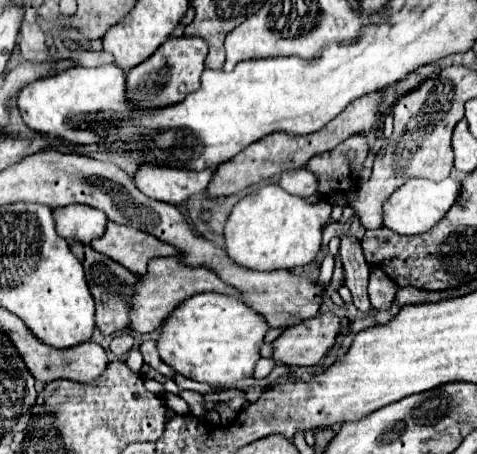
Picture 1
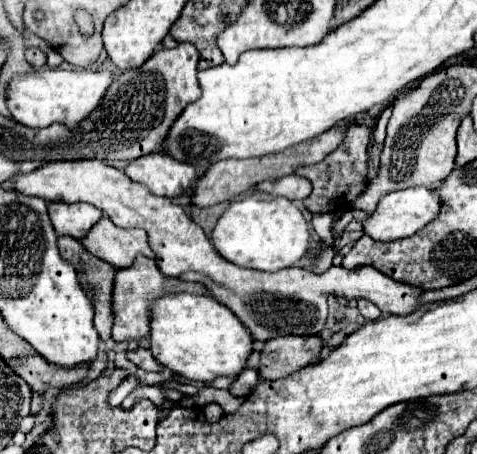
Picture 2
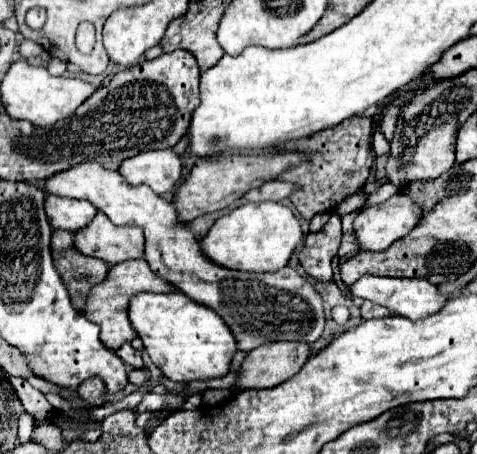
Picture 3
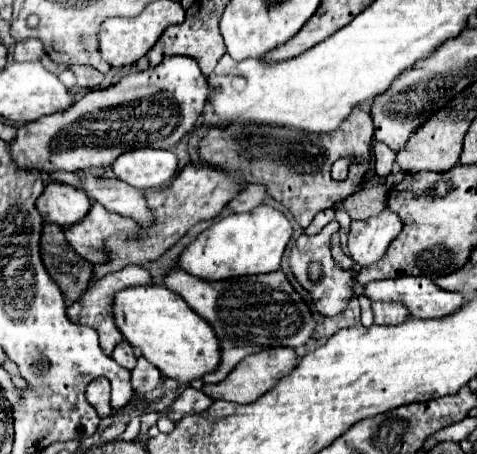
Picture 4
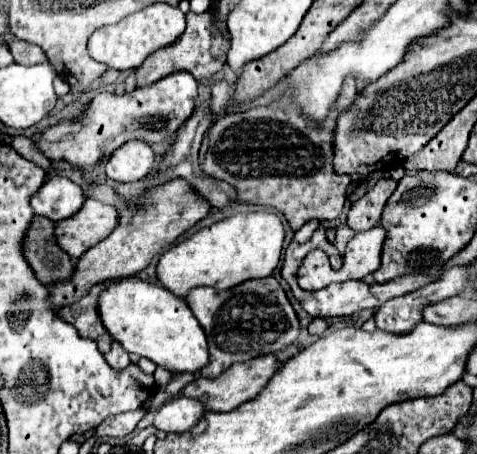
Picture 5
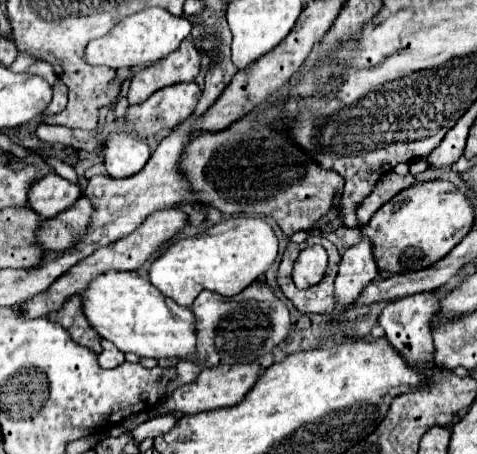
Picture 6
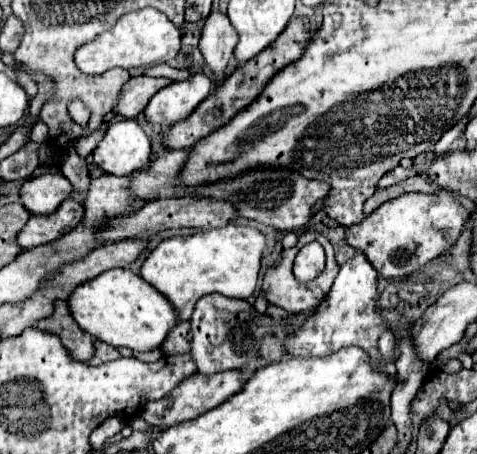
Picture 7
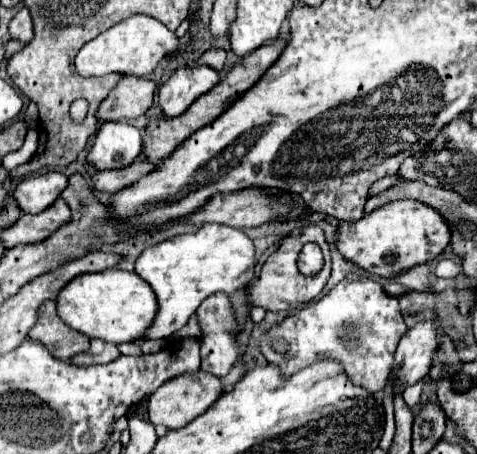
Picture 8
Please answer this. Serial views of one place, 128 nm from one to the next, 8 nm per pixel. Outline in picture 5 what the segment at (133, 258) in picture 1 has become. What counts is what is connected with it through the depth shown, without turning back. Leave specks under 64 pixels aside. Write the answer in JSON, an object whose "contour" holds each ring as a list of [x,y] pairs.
{"contour":[[[86,198],[86,202],[82,204],[82,208],[74,216],[70,216],[70,218],[60,220],[60,222],[54,224],[54,234],[56,234],[58,246],[64,252],[68,252],[70,258],[76,260],[88,248],[92,248],[94,244],[98,244],[100,240],[104,240],[112,232],[112,228],[116,228],[116,224],[118,224],[118,212],[116,212],[114,206],[104,204],[100,200],[94,200],[94,198]]]}

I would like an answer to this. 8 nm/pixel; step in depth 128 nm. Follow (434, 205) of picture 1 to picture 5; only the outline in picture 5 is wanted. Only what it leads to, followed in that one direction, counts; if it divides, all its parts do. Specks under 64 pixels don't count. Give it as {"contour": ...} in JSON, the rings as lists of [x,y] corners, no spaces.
{"contour":[[[376,226],[366,232],[358,232],[346,246],[344,264],[336,272],[334,282],[362,280],[364,276],[376,272],[380,268],[380,252],[384,244],[386,232]]]}

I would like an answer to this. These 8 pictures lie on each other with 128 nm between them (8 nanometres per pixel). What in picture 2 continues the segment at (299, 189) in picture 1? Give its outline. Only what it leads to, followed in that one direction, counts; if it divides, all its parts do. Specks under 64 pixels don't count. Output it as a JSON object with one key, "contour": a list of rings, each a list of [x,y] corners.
{"contour":[[[290,174],[278,180],[264,180],[256,186],[256,190],[272,194],[272,196],[284,196],[288,200],[304,200],[310,194],[312,184],[306,178]]]}

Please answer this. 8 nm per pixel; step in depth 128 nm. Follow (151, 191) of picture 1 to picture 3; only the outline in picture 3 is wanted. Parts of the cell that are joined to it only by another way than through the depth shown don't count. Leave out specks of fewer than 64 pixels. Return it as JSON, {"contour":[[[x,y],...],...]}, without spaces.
{"contour":[[[172,150],[140,152],[124,160],[118,172],[128,184],[146,184],[156,194],[164,194],[176,188],[182,176],[182,162]]]}

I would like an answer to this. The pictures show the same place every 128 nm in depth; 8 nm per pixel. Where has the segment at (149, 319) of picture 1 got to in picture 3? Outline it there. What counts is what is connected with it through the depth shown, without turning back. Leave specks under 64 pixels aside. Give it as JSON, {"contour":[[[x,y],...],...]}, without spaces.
{"contour":[[[128,260],[118,266],[112,266],[108,270],[108,280],[96,284],[92,292],[88,294],[88,304],[84,308],[84,316],[100,326],[100,340],[110,348],[116,350],[126,342],[132,342],[136,338],[136,332],[132,332],[130,320],[128,320],[128,300],[136,296],[138,292],[172,292],[174,288],[162,280],[160,276],[154,276],[146,260]]]}

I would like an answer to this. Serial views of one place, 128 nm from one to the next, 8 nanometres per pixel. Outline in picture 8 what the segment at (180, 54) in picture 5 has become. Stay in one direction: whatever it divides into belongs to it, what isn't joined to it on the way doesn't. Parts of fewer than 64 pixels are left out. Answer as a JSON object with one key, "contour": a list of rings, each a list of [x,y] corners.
{"contour":[[[122,76],[106,100],[98,106],[96,118],[102,122],[138,118],[150,108],[156,88],[158,84],[148,78]]]}

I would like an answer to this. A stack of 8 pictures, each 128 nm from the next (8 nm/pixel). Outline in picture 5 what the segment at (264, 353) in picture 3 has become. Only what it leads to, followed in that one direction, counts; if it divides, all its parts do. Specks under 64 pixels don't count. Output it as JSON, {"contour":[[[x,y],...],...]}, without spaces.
{"contour":[[[268,354],[268,356],[258,356],[258,358],[252,358],[248,362],[242,362],[242,364],[232,364],[228,370],[224,370],[220,376],[216,378],[196,378],[192,384],[184,386],[182,388],[182,396],[186,398],[194,398],[194,400],[200,400],[204,404],[206,410],[216,410],[216,412],[230,412],[234,408],[238,408],[240,404],[244,404],[246,400],[252,400],[266,384],[268,380],[272,378],[272,374],[278,370],[278,360],[276,356]]]}

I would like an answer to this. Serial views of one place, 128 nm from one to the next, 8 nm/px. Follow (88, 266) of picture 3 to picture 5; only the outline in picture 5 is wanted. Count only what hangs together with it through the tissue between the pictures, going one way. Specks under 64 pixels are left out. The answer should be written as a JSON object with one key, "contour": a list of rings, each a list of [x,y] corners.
{"contour":[[[34,216],[22,242],[22,254],[36,278],[50,286],[58,280],[68,280],[74,264],[54,240],[54,222],[44,216]]]}

